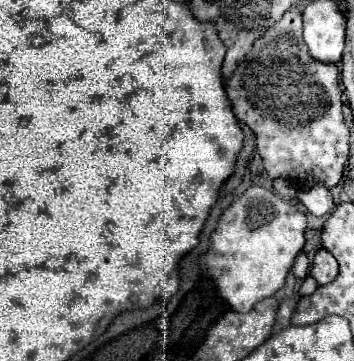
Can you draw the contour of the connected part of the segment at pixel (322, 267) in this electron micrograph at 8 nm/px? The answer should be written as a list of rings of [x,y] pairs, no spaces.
[[[318,250],[312,262],[312,276],[318,284],[330,284],[338,276],[338,262],[328,250]]]

